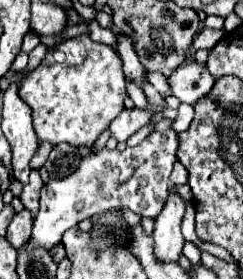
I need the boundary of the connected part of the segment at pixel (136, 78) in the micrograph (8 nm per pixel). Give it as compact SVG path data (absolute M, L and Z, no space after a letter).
M118 37L118 55L120 55L122 63L124 63L124 75L128 79L132 79L134 83L142 85L142 81L144 81L142 75L146 73L146 69L138 61L138 55L136 55L136 51L132 47L132 41L128 37Z

